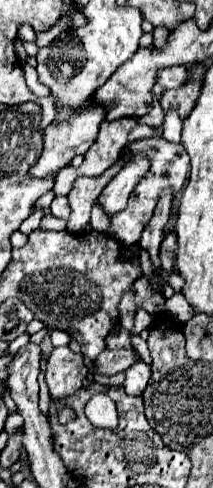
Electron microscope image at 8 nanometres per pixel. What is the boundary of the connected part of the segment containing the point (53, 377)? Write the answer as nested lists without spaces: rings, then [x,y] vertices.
[[[68,346],[54,348],[47,360],[47,368],[45,371],[45,379],[50,395],[54,400],[58,400],[62,395],[76,393],[82,387],[86,375],[88,375],[88,367],[84,365],[84,357],[82,357],[81,353],[74,353]]]

